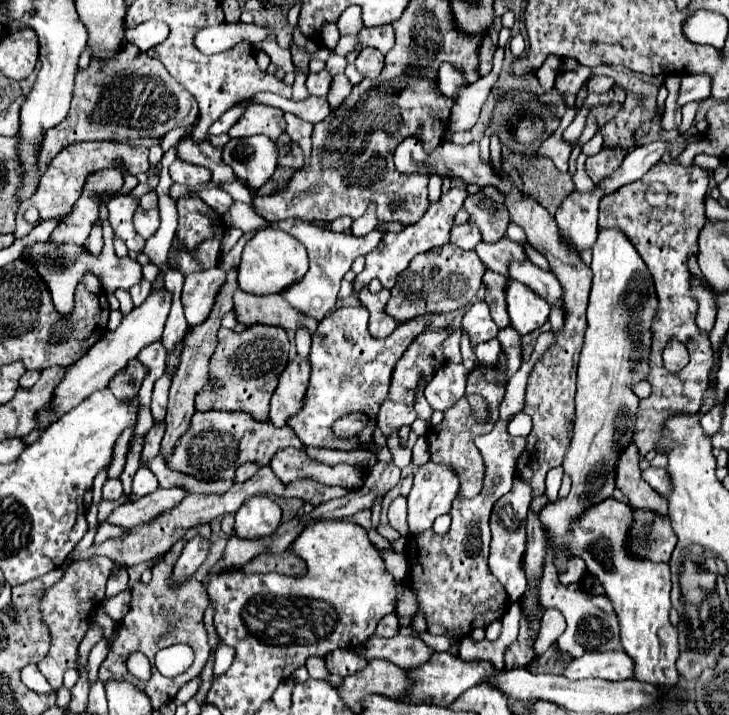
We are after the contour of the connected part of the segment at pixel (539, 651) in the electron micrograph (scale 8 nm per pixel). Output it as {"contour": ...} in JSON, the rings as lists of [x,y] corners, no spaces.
{"contour":[[[544,610],[542,618],[540,618],[540,632],[538,632],[538,638],[534,642],[534,660],[528,666],[536,666],[540,656],[550,648],[552,642],[558,640],[558,636],[564,630],[566,630],[564,616],[558,610]]]}

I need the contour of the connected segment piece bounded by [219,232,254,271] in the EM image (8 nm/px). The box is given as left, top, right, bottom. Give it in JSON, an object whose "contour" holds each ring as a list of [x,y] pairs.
{"contour":[[[254,232],[244,233],[235,246],[231,249],[231,251],[222,256],[219,267],[226,271],[228,268],[232,268],[232,266],[238,266],[243,248],[246,242],[248,242],[252,236],[254,236]]]}

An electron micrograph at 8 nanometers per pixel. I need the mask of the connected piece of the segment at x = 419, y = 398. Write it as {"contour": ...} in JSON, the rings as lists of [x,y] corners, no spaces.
{"contour":[[[422,380],[418,386],[420,386],[420,388],[418,388],[418,392],[416,392],[416,404],[414,404],[414,410],[416,410],[418,418],[422,418],[424,422],[428,422],[428,424],[430,424],[430,420],[432,420],[432,406],[430,406],[430,404],[426,402],[426,398],[424,398],[426,382]]]}

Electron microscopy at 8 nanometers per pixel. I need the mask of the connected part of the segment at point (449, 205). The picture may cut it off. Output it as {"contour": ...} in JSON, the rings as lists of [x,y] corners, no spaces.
{"contour":[[[452,188],[450,192],[442,194],[438,202],[430,204],[430,208],[426,210],[426,214],[424,214],[416,224],[406,226],[402,232],[388,232],[388,234],[382,238],[380,246],[366,256],[366,268],[364,268],[364,272],[360,272],[360,274],[356,276],[356,280],[352,282],[354,294],[358,296],[358,294],[362,292],[362,288],[366,288],[372,278],[380,278],[380,282],[382,282],[384,288],[392,288],[394,282],[396,282],[396,276],[398,276],[402,270],[406,270],[408,262],[410,262],[416,254],[426,252],[426,250],[430,250],[430,248],[438,248],[438,246],[448,244],[448,242],[450,242],[450,230],[452,230],[452,218],[454,218],[454,214],[462,208],[462,200],[464,200],[464,198],[466,198],[466,190],[464,190],[464,188]]]}

